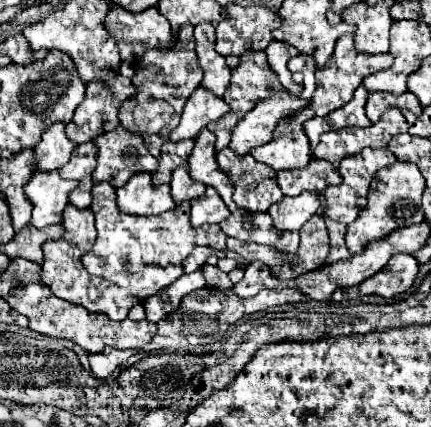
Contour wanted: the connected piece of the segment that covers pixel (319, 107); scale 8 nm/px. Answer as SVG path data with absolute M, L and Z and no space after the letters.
M343 35L337 39L337 45L335 45L335 51L333 55L329 57L329 61L323 65L323 67L317 67L315 75L317 75L317 89L313 93L313 101L311 101L311 109L323 117L323 115L329 115L331 111L347 105L353 97L353 91L361 85L361 81L375 73L375 71L383 71L383 69L389 69L393 65L393 55L391 53L385 53L385 55L367 55L367 53L359 53L355 49L355 41L353 41L353 35Z

